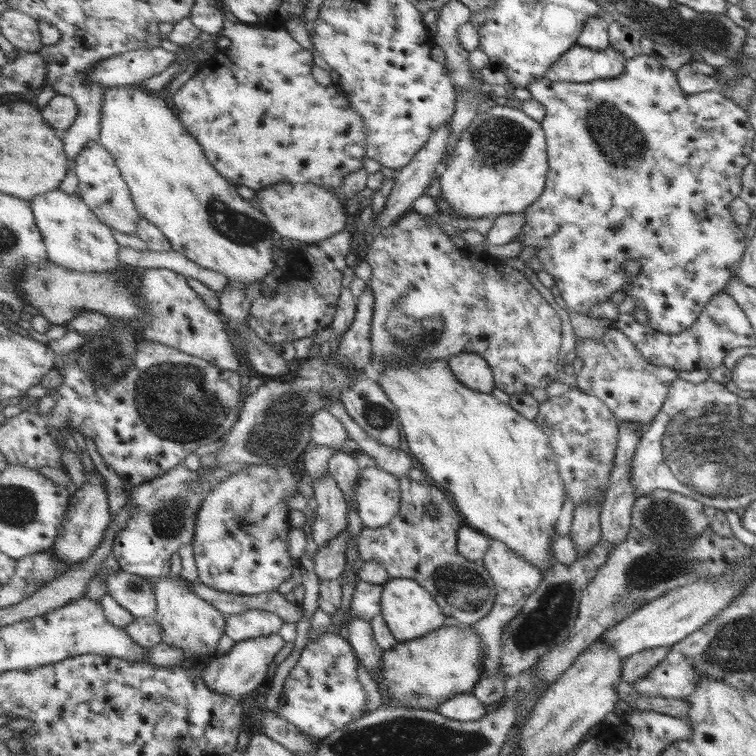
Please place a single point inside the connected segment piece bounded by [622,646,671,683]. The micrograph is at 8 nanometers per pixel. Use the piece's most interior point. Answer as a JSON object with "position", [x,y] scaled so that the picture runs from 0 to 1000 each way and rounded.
{"position":[840,882]}

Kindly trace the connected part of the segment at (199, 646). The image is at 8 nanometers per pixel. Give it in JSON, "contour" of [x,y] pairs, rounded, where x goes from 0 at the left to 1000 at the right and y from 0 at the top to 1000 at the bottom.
{"contour":[[[226,759],[208,765],[204,782],[209,798],[205,817],[214,828],[214,849],[249,860],[261,869],[286,866],[291,847],[299,839],[299,815],[257,783],[257,770],[251,770],[241,759]]]}

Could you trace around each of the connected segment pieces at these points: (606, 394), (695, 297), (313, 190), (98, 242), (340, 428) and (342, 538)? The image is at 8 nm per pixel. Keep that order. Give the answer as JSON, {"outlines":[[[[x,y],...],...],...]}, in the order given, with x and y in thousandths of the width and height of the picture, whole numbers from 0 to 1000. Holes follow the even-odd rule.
{"outlines":[[[[813,431],[798,447],[766,447],[763,463],[763,513],[798,528],[819,556],[841,561],[851,570],[856,569],[856,563],[880,534],[888,509],[896,501],[894,489],[884,484],[869,484],[856,476],[840,454]]],[[[847,73],[832,78],[829,93],[816,103],[784,108],[734,108],[728,103],[706,106],[697,116],[708,132],[722,140],[722,155],[716,164],[725,188],[728,228],[724,229],[722,250],[717,259],[694,278],[696,295],[685,312],[692,325],[709,328],[709,340],[718,349],[718,357],[731,365],[746,399],[766,415],[779,415],[787,402],[812,397],[816,393],[839,392],[854,410],[857,430],[880,442],[896,443],[913,434],[940,394],[958,385],[972,357],[978,354],[985,328],[983,302],[970,294],[964,280],[966,267],[980,254],[979,233],[983,221],[991,216],[989,204],[997,176],[991,165],[987,148],[962,131],[951,119],[907,124],[897,114],[896,101],[864,74]],[[841,344],[851,357],[839,372],[827,368],[827,347]]],[[[374,242],[349,247],[340,253],[337,272],[345,276],[360,294],[372,313],[406,323],[430,319],[442,310],[451,308],[459,299],[459,279],[451,258],[430,247],[411,242]]],[[[73,250],[46,261],[40,267],[70,348],[110,362],[152,360],[152,354],[157,352],[159,325],[149,312],[149,303],[128,288],[106,258],[91,258],[83,251]]],[[[421,542],[413,550],[414,589],[437,590],[446,597],[463,579],[456,562],[435,542]]],[[[456,700],[451,708],[446,708],[443,716],[421,726],[414,737],[415,757],[421,767],[446,767],[451,765],[456,749],[459,749],[459,717],[462,717],[463,701]]]]}

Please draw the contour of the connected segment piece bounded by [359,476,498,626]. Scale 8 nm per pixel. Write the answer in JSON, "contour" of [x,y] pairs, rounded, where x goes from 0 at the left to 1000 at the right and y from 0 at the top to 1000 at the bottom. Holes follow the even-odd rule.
{"contour":[[[541,630],[528,632],[532,640],[532,669],[528,680],[512,694],[504,698],[483,697],[478,704],[475,728],[480,742],[505,746],[517,765],[544,765],[554,771],[575,790],[575,795],[585,804],[591,816],[599,816],[608,827],[623,828],[644,816],[652,806],[659,788],[659,776],[647,754],[636,745],[628,745],[615,738],[606,728],[607,701],[615,693],[615,685],[610,677],[602,675],[597,661],[589,656],[586,647],[565,640],[565,634],[557,638],[544,635]],[[573,665],[581,676],[581,684],[570,684],[562,677],[562,671]]]}

